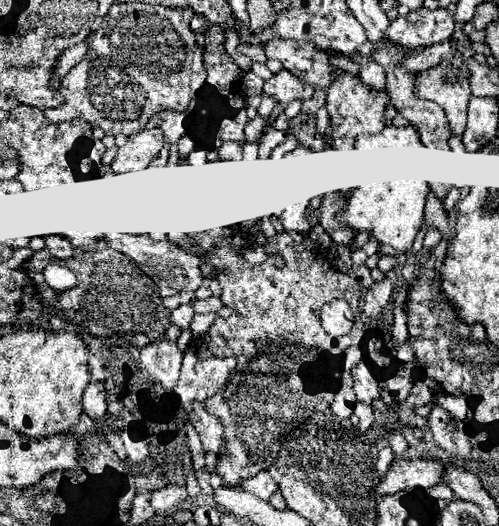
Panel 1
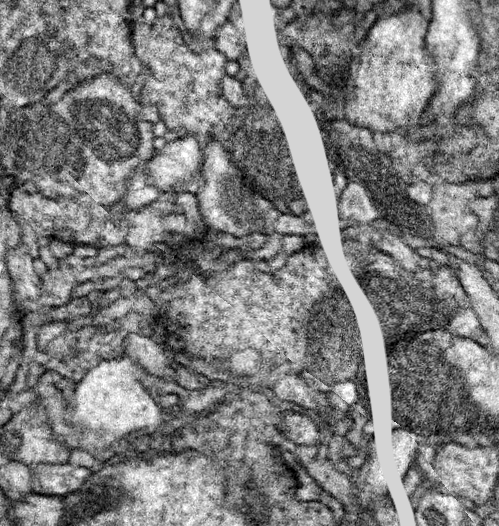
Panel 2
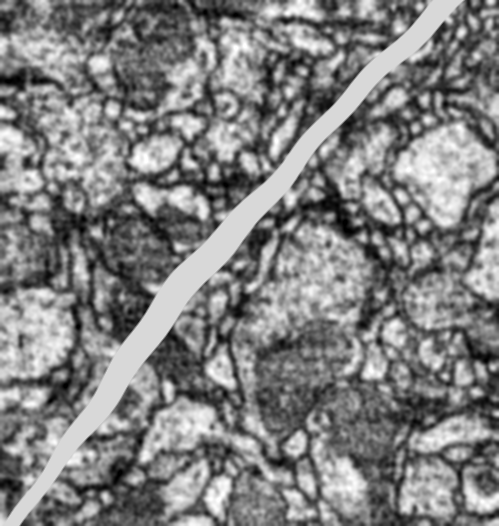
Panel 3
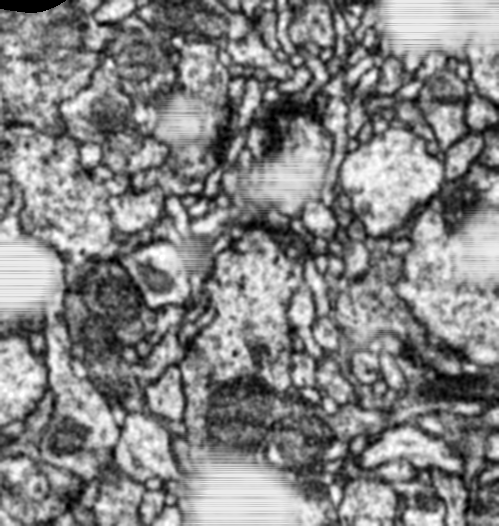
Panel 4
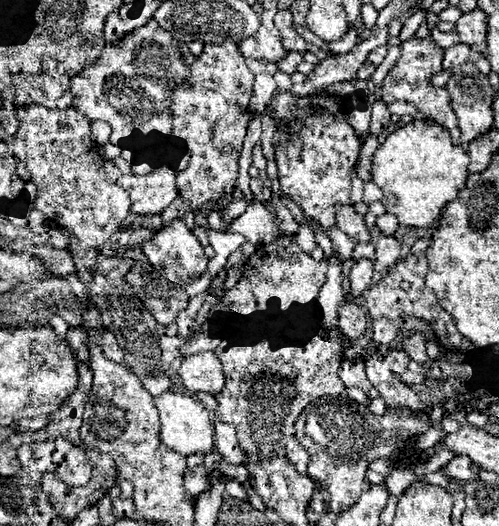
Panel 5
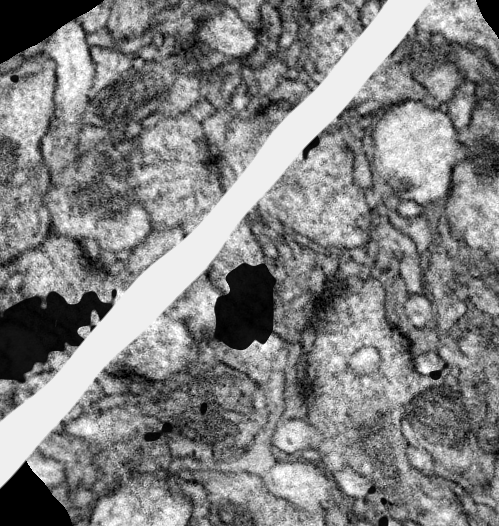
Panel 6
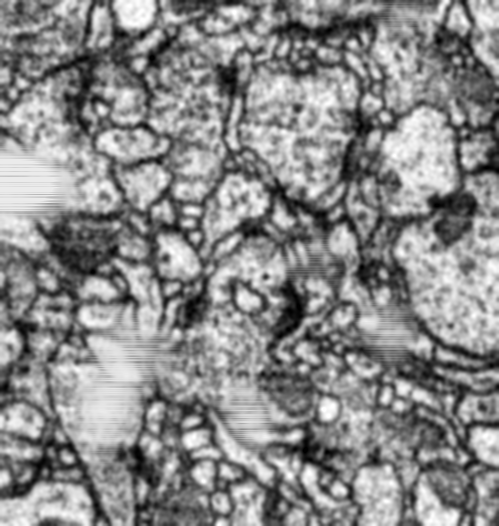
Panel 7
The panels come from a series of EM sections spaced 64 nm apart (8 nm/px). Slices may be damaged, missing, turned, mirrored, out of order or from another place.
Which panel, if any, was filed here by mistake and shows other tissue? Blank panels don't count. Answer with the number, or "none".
none

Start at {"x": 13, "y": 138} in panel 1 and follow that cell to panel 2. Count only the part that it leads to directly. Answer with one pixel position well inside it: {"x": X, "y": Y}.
{"x": 188, "y": 87}

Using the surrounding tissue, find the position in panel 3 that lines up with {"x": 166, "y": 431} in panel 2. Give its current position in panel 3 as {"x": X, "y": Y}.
{"x": 457, "y": 235}

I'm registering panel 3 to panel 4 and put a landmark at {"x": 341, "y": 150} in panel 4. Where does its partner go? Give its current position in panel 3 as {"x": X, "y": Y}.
{"x": 400, "y": 141}

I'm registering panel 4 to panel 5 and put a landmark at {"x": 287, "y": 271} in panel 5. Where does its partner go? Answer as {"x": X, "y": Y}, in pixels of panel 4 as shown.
{"x": 258, "y": 274}

